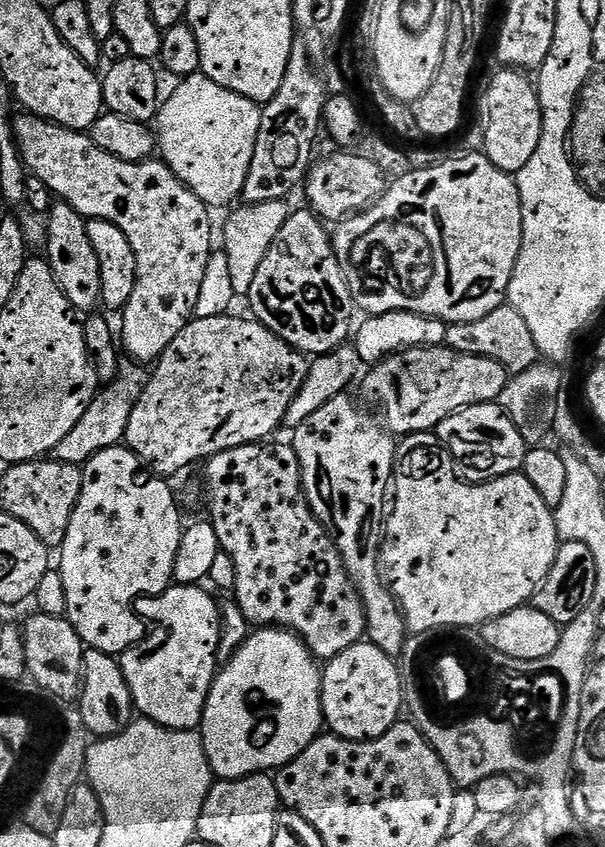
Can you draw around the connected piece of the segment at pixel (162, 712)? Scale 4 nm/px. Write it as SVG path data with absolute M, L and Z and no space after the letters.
M176 584L160 596L141 596L134 605L137 613L156 625L151 625L144 639L119 657L135 711L143 719L153 720L173 732L199 729L206 698L216 679L220 604L211 594L204 586Z

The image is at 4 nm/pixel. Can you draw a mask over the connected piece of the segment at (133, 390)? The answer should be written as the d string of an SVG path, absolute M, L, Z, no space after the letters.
M124 358L120 361L120 368L116 371L116 379L103 385L97 391L96 397L90 402L86 414L78 418L78 426L58 442L54 450L55 459L64 464L85 465L94 454L98 454L107 448L117 447L123 441L126 434L126 422L130 422L130 410L138 402L146 383L146 372L137 361Z

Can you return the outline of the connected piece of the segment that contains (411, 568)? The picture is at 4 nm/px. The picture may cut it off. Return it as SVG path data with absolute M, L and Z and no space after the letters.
M413 432L411 436L403 437L397 443L394 499L391 501L390 511L387 513L382 533L380 563L386 583L404 611L404 621L408 624L409 633L426 632L438 627L479 629L487 620L498 618L515 608L525 607L540 589L540 583L544 581L546 574L550 574L550 566L554 566L556 551L560 549L561 543L560 535L556 532L556 518L553 509L548 508L546 502L542 502L538 490L534 490L534 486L530 486L530 482L523 474L499 476L497 480L469 482L458 475L456 461L432 432Z

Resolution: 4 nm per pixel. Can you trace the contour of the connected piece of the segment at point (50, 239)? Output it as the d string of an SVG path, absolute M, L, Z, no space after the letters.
M56 202L46 223L46 259L54 270L54 278L80 314L92 314L101 307L102 274L98 270L98 254L94 254L94 245L90 242L88 220L63 202Z

